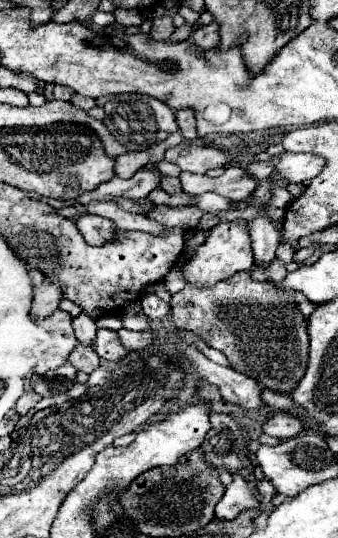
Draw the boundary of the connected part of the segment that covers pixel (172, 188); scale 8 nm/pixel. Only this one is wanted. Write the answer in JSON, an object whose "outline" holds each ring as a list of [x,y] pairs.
{"outline":[[[162,177],[160,187],[170,195],[180,195],[180,193],[183,193],[178,177]]]}

